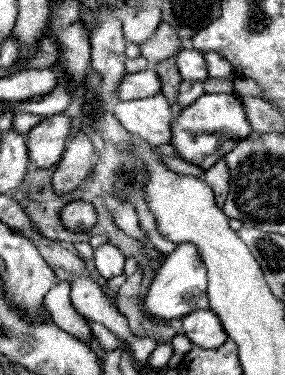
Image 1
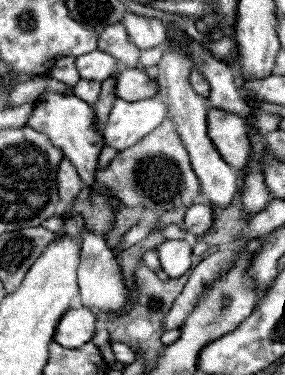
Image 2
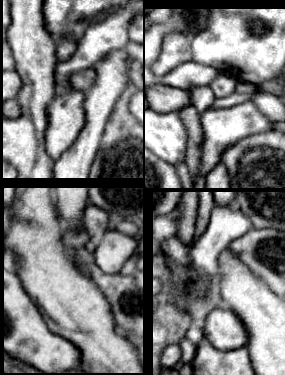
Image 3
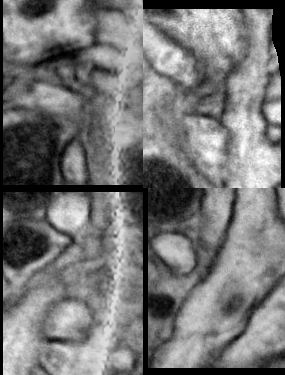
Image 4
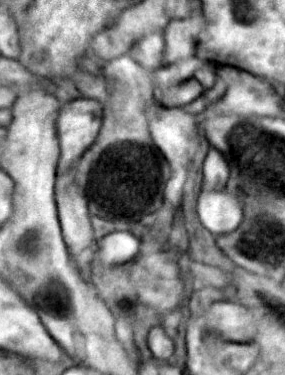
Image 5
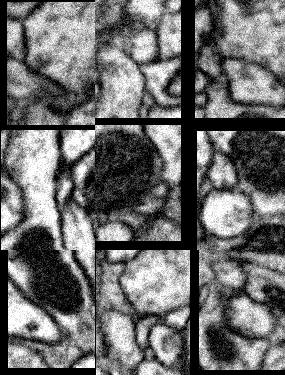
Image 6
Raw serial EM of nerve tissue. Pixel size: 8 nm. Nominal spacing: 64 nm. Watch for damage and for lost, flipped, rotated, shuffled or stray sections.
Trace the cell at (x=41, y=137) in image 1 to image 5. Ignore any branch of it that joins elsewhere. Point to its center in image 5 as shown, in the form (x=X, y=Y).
(x=79, y=124)

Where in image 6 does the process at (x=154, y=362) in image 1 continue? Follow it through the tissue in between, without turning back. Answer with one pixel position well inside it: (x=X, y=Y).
(x=168, y=344)

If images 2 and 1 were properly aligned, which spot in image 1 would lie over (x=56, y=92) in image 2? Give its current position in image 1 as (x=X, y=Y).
(x=228, y=92)

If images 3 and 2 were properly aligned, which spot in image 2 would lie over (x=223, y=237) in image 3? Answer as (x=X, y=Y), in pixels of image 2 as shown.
(x=71, y=233)

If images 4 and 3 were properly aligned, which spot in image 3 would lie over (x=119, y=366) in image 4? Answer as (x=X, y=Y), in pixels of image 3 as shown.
(x=174, y=359)

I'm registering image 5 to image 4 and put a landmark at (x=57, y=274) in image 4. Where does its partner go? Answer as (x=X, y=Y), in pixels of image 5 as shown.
(x=231, y=277)

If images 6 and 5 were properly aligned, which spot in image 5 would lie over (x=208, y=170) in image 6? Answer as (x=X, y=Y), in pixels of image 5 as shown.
(x=201, y=164)

